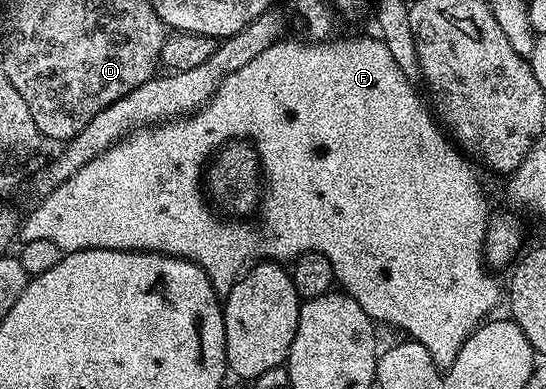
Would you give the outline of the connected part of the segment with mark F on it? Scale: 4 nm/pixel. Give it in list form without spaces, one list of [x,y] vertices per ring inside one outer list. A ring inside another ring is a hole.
[[[380,37],[373,38],[345,38],[342,42],[325,40],[318,44],[305,42],[288,42],[282,40],[267,48],[267,52],[259,52],[255,60],[243,64],[231,76],[227,76],[219,84],[219,88],[213,94],[212,100],[206,106],[196,110],[194,114],[176,119],[172,122],[150,124],[140,130],[134,130],[132,134],[126,134],[120,142],[117,142],[107,152],[95,156],[75,176],[71,176],[51,196],[47,196],[41,202],[32,207],[33,211],[24,215],[19,231],[24,241],[51,240],[51,244],[59,244],[63,252],[75,250],[142,250],[152,254],[166,254],[176,258],[185,258],[195,263],[207,274],[207,280],[215,288],[219,296],[231,292],[231,288],[241,277],[243,271],[250,264],[258,260],[272,260],[282,264],[292,263],[293,259],[307,252],[319,252],[331,260],[333,277],[336,285],[344,293],[350,294],[367,312],[367,316],[374,323],[386,322],[397,330],[402,330],[402,335],[408,336],[412,341],[423,344],[427,352],[431,352],[433,363],[439,368],[447,368],[452,362],[462,357],[465,339],[482,325],[494,313],[493,309],[503,302],[503,286],[496,282],[487,269],[487,263],[483,257],[485,252],[485,233],[491,221],[489,206],[481,195],[481,186],[477,183],[477,176],[465,160],[464,153],[456,154],[453,151],[454,143],[441,135],[439,127],[433,123],[431,115],[425,111],[421,98],[417,95],[414,83],[403,72],[399,72],[399,64],[387,52],[387,44]],[[333,102],[341,102],[341,110],[333,110]],[[230,140],[248,140],[253,149],[259,155],[259,165],[263,175],[263,199],[259,207],[261,219],[253,220],[226,220],[215,213],[214,207],[207,201],[206,191],[203,189],[203,171],[214,153],[221,149]]]

